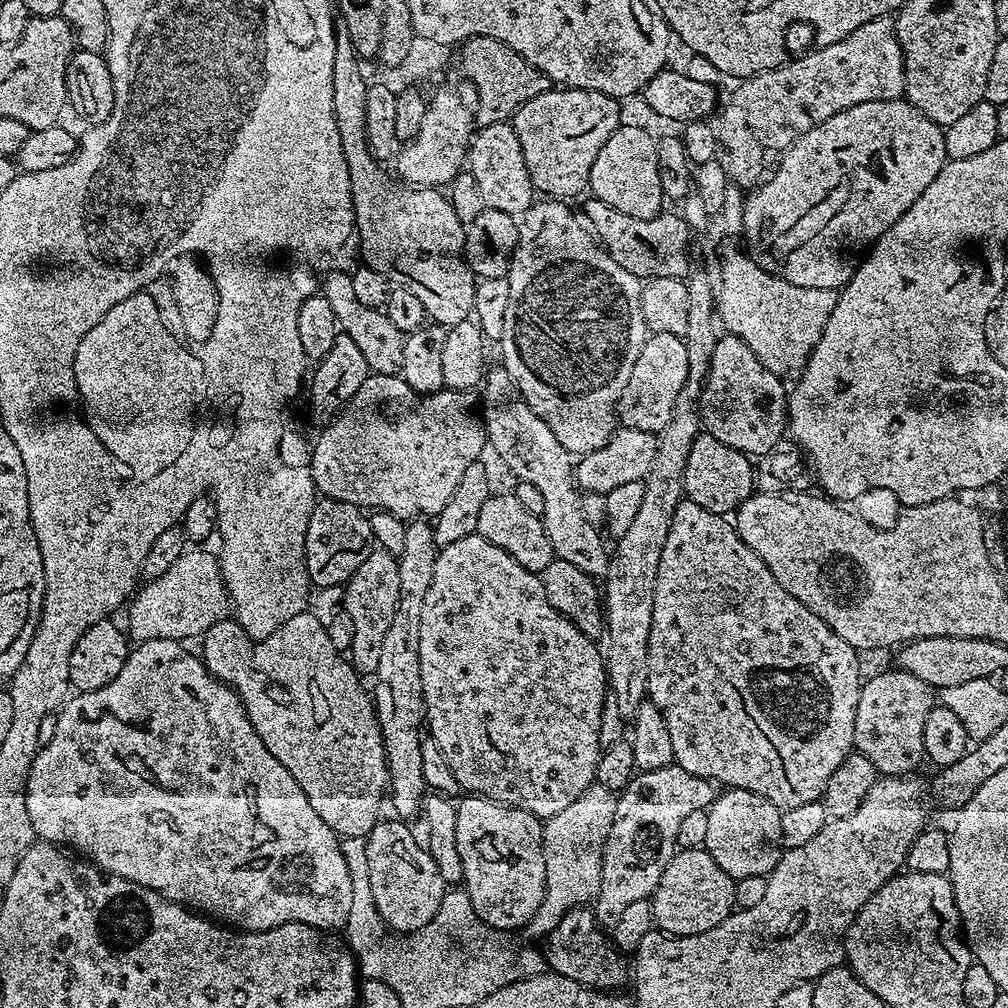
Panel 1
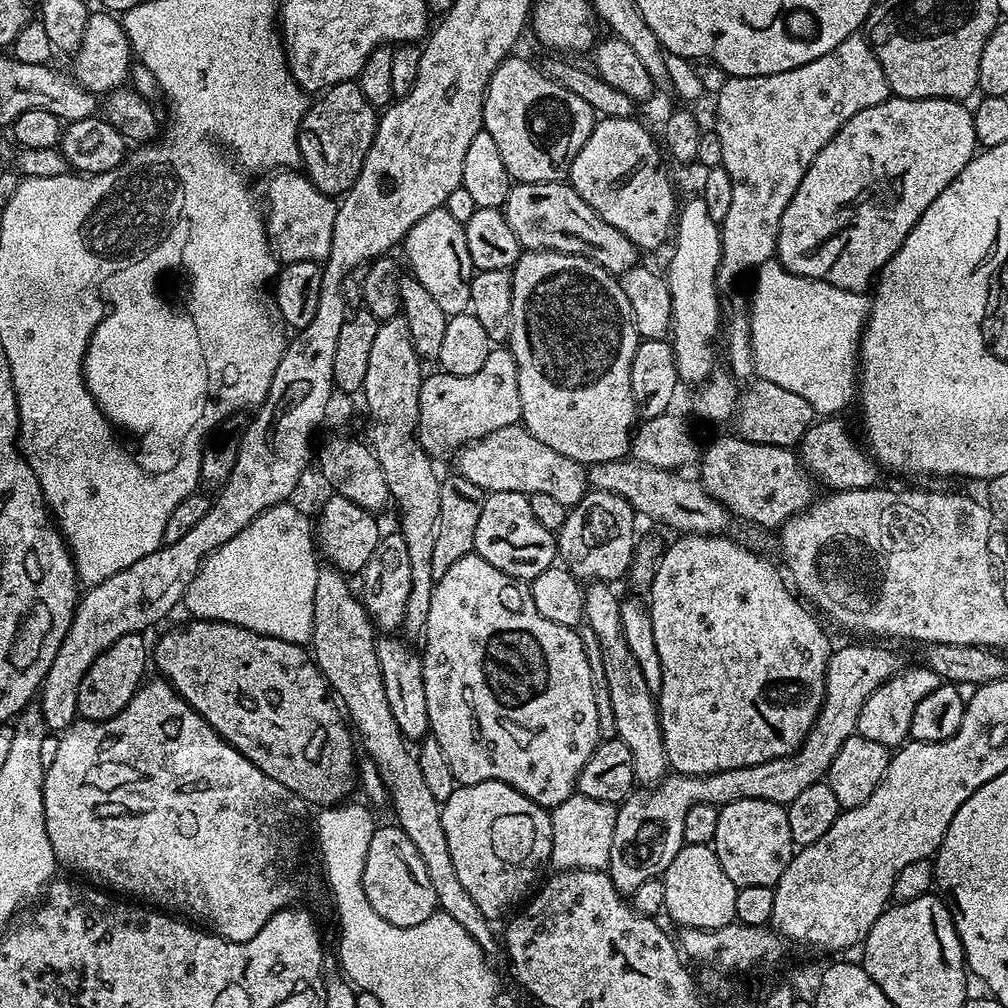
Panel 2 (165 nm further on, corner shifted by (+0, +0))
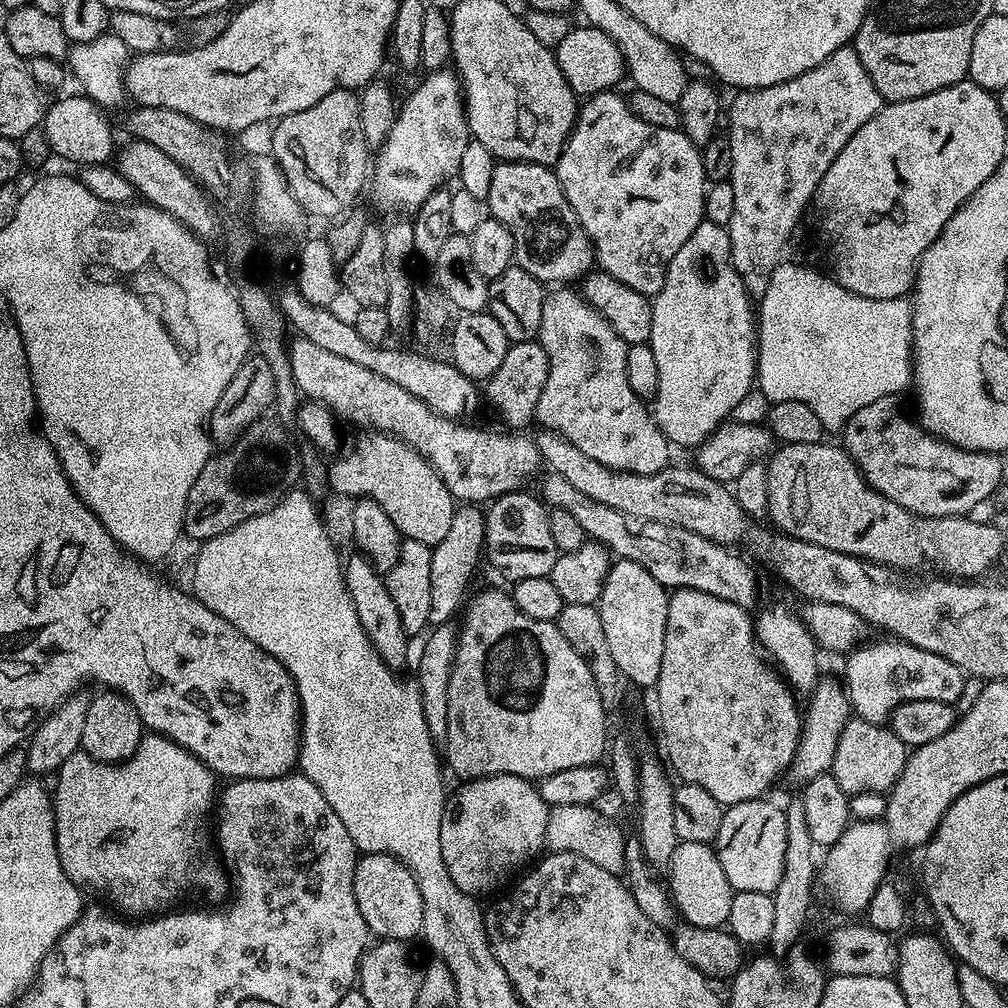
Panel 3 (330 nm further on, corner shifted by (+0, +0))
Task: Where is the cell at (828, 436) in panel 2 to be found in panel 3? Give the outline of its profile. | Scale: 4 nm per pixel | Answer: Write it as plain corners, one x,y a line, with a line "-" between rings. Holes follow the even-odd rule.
899,395
887,396
878,398
878,402
870,402
870,406
862,406
862,410
851,416
842,430
842,447
860,467
860,473
868,485
916,516
966,516
975,513
975,508
983,500
991,501
996,489
1006,480
1004,464
1000,461
1003,459
995,452
965,450
930,435
913,417
911,420
900,409
900,399

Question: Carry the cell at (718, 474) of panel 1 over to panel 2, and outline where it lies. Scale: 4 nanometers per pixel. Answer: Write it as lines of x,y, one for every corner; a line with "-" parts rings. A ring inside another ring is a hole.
738,434
720,436
698,460
698,479
733,517
741,516
760,528
779,529
790,517
804,511
814,502
813,477
800,463
792,448
773,444
755,444

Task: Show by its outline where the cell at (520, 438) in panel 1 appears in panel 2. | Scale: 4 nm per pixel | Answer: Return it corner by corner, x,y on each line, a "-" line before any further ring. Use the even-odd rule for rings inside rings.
592,582
584,589
584,624
594,630
598,638
598,650
602,650
602,667
606,673
606,701
612,711
612,724
616,727
615,735
630,750
630,758
634,758
634,774
636,784
651,786
659,784
669,775
668,755
660,729
660,710
658,696
646,686
646,678
642,674
642,666
638,666
634,654
630,654
630,646
626,646
626,633
622,630
621,593
615,592
608,582

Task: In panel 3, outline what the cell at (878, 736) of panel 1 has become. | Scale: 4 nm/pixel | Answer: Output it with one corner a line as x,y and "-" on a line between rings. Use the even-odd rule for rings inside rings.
884,638
865,642
847,653
844,664
842,683
848,693
848,703
851,711
866,722
884,724
891,717
892,711
902,702
919,702
922,698
934,698
934,702
946,702
955,705
956,699
962,694
965,673
954,662
942,658
938,654
930,654
930,650
922,650
904,640

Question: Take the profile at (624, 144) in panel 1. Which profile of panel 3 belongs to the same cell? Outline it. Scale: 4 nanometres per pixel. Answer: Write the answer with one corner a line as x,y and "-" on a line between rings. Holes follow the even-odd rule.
616,90
596,92
579,105
576,124
572,127
562,154
555,162
554,171
564,191
566,202
570,202
582,230
586,230
586,234
592,239
592,249
596,251
596,264
599,271
618,278
618,282
630,286
630,290
638,290
638,294
651,298
657,296
662,290
666,270
670,266
670,258
678,254
679,248
685,245
686,238
690,238
690,234
694,234
694,230
698,230
698,226
705,220
704,193
708,190
709,181
704,179
700,148
694,142
690,142
687,134
679,128
662,130
662,126
650,126
650,122
642,122
642,118
638,118
638,114
634,114
634,110
628,105
627,99
623,95
619,96
618,93
619,91

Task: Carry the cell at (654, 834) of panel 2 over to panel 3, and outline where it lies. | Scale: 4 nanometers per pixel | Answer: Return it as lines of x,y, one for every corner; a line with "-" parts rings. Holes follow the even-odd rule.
821,675
807,700
808,712
806,708
802,716
800,741
792,764
786,773
787,779
792,779
797,786
806,785
814,778
825,775
831,769
834,762
834,750
838,750
838,738
850,719
848,693
837,677
835,680
832,676

